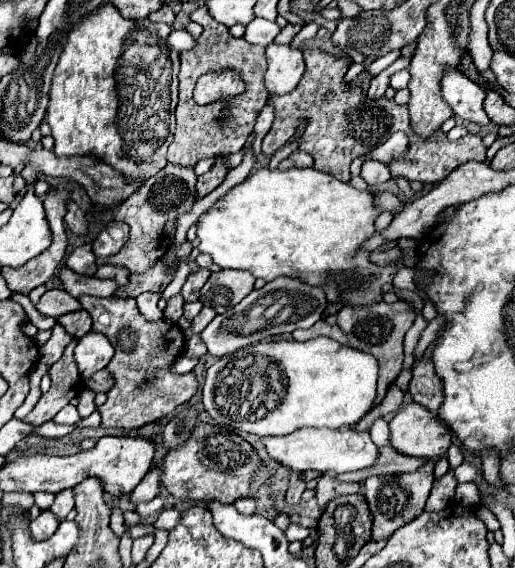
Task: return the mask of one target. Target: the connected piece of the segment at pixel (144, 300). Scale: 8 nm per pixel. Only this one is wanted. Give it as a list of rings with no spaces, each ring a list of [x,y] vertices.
[[[144,292],[144,294],[140,294],[140,296],[136,298],[138,308],[140,308],[140,312],[142,312],[142,316],[144,316],[146,320],[150,320],[150,322],[164,320],[162,310],[158,308],[158,300],[160,300],[160,298],[162,298],[160,292]]]

